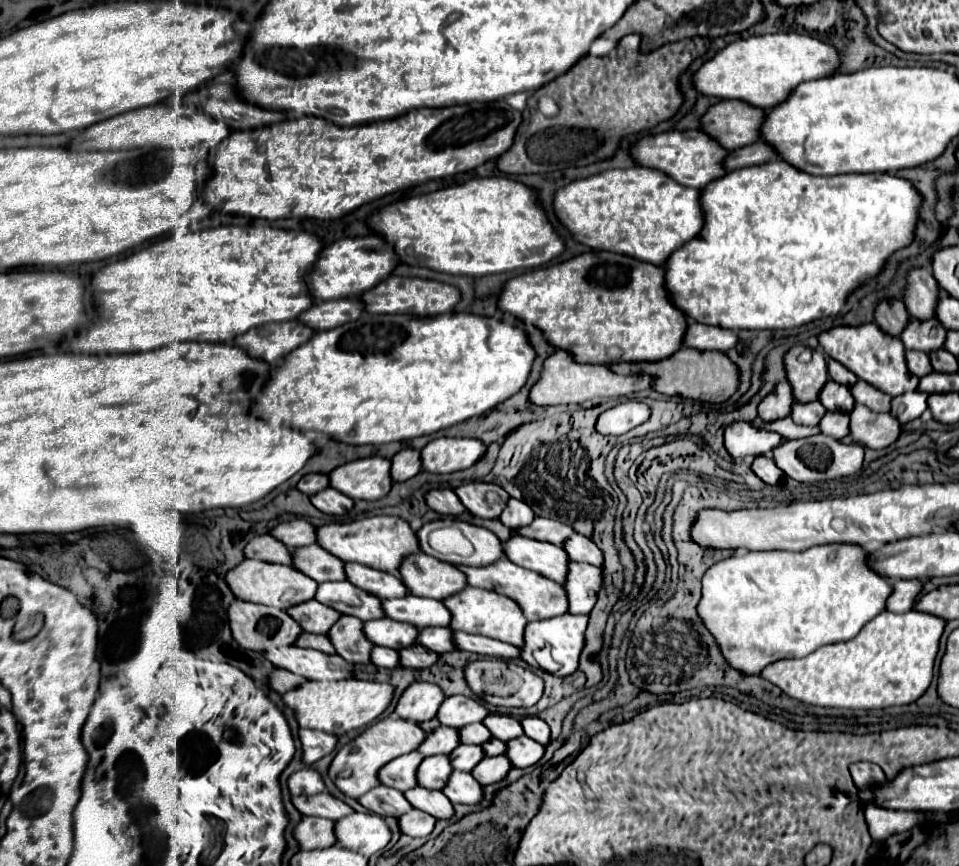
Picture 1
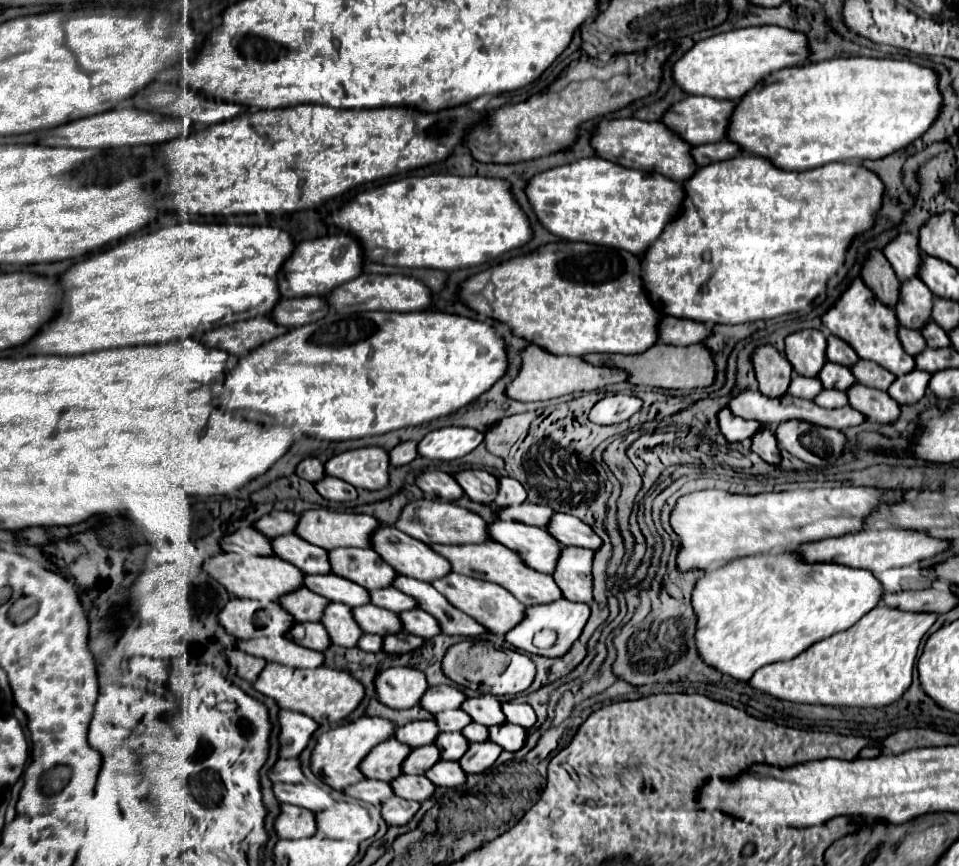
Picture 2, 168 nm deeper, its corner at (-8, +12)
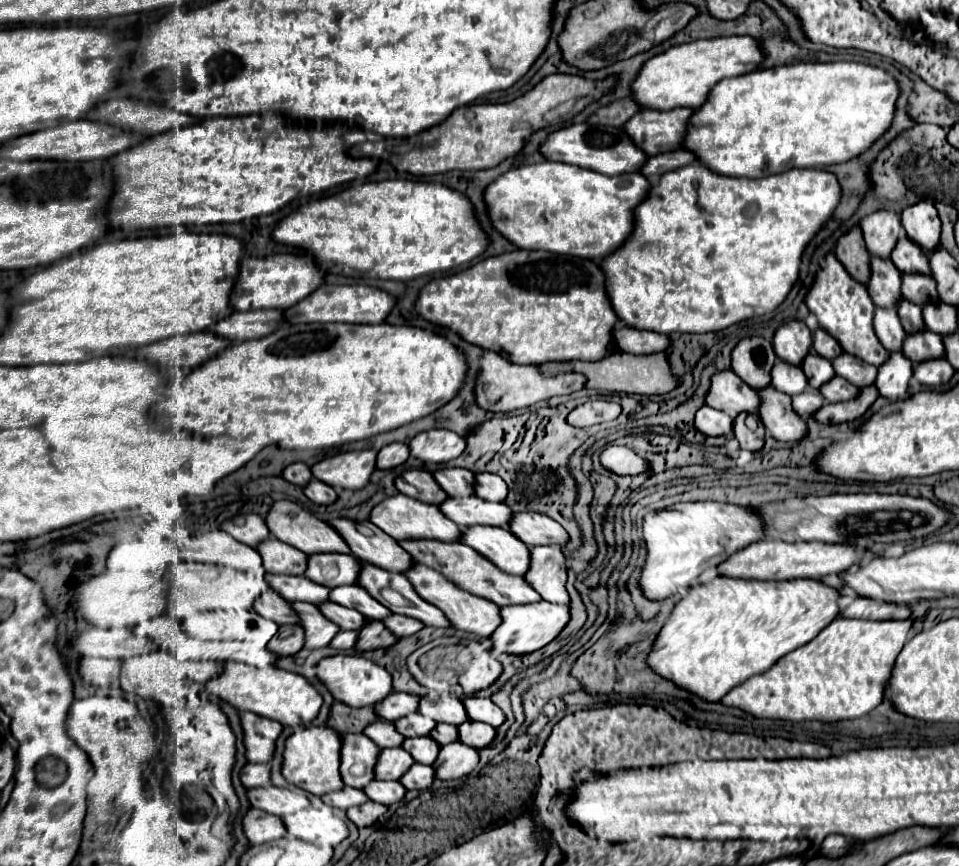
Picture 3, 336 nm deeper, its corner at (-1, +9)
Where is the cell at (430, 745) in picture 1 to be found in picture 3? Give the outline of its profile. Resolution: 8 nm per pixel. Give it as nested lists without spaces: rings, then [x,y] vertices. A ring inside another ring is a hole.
[[[371,722],[369,726],[365,726],[363,734],[367,734],[367,738],[371,738],[375,744],[379,744],[379,748],[401,748],[403,736],[395,730],[395,726],[391,722]]]

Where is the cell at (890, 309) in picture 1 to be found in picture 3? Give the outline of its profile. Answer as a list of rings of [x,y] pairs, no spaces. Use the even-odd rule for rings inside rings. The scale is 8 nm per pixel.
[[[853,226],[847,234],[843,234],[839,240],[837,240],[837,246],[835,246],[835,254],[839,258],[839,262],[845,266],[845,270],[861,284],[867,284],[869,282],[869,276],[871,276],[871,270],[869,270],[869,252],[865,248],[865,242],[863,242],[863,234],[859,230],[859,226]]]

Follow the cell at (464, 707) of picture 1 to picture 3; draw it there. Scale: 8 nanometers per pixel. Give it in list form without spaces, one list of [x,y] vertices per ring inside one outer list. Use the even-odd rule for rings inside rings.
[[[391,692],[387,698],[383,698],[383,702],[375,704],[375,714],[381,720],[395,722],[395,720],[415,712],[417,704],[419,704],[419,696],[403,694],[403,692]]]

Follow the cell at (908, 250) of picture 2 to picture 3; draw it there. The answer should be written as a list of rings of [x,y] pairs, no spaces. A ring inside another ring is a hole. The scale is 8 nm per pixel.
[[[877,210],[861,220],[861,230],[869,254],[889,258],[901,236],[901,218],[899,214],[891,214],[889,210]]]

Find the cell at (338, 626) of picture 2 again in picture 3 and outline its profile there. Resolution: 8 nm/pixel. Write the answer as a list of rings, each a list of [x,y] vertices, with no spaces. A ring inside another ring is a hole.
[[[291,602],[291,608],[299,616],[299,624],[305,630],[303,648],[323,648],[331,642],[331,638],[339,632],[339,626],[327,620],[315,604],[307,602]]]

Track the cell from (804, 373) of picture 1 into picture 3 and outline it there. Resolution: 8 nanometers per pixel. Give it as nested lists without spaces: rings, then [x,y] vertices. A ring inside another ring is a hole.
[[[791,320],[785,322],[783,326],[777,328],[775,332],[775,354],[795,366],[801,366],[803,358],[809,354],[811,350],[811,330],[805,326],[803,320]]]

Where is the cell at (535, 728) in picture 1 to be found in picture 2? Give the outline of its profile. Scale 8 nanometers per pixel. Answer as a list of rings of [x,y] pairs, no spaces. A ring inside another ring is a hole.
[[[502,703],[502,709],[508,723],[516,723],[526,729],[536,725],[536,713],[528,703]]]

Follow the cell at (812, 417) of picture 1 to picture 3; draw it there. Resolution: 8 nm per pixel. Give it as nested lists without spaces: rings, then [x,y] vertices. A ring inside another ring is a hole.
[[[777,360],[771,376],[773,376],[771,384],[779,392],[785,392],[789,396],[795,396],[795,394],[801,394],[803,390],[807,390],[807,378],[799,366],[787,366],[787,362]]]

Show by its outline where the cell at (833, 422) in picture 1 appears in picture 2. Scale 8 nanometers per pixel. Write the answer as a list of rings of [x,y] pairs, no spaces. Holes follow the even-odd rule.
[[[826,391],[822,395],[818,395],[818,399],[814,399],[820,407],[824,409],[840,409],[844,405],[848,405],[848,399],[846,399],[846,393],[840,393],[840,391]]]

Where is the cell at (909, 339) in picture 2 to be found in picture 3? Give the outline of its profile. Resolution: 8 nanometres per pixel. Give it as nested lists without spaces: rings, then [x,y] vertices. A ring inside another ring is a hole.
[[[879,306],[875,308],[875,318],[873,318],[873,326],[877,332],[879,342],[883,342],[883,346],[889,352],[897,352],[903,346],[903,338],[905,338],[905,330],[897,318],[897,312],[889,312],[889,310],[879,310]]]

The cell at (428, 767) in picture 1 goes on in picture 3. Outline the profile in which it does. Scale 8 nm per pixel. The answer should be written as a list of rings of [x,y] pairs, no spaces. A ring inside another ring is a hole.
[[[403,748],[381,750],[379,762],[375,764],[375,780],[399,780],[411,764],[413,758]]]

